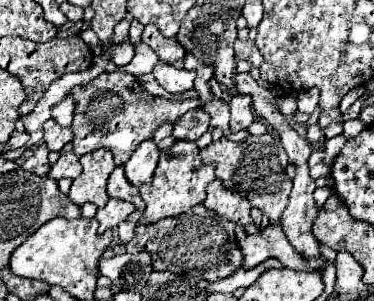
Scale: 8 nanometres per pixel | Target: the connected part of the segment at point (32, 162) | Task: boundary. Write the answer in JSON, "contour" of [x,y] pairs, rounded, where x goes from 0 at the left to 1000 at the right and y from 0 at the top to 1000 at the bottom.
{"contour":[[[107,482],[107,488],[96,495],[96,508],[91,508],[80,528],[64,535],[59,555],[75,561],[75,568],[91,568],[96,581],[112,581],[112,588],[118,588],[118,581],[134,568],[134,542],[128,542],[128,488],[123,488],[123,482]]]}

